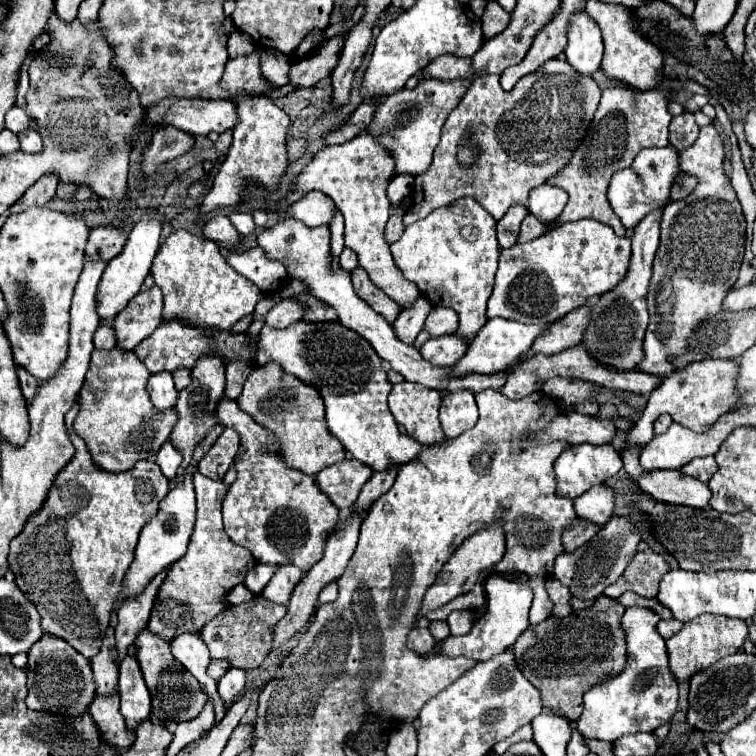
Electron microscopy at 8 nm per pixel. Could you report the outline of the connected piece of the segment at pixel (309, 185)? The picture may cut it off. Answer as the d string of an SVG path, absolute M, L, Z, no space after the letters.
M361 133L349 143L329 145L315 155L295 183L295 191L323 191L329 195L345 217L345 247L359 255L359 265L369 273L369 279L401 309L411 307L419 297L415 283L403 279L403 273L391 259L389 245L383 237L385 223L391 215L391 203L387 199L387 185L395 175L393 155L371 133Z

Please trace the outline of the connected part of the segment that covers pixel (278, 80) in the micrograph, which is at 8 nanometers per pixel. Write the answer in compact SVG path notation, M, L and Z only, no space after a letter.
M263 51L261 53L261 71L263 71L263 77L277 85L277 87L283 87L289 83L289 69L291 69L291 63L289 63L289 57L283 55L281 51Z

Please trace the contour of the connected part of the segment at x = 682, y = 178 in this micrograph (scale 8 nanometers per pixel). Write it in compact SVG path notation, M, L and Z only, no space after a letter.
M681 173L677 177L673 189L671 189L671 199L683 199L683 197L687 197L695 189L695 183L697 183L695 177L691 177L687 173Z

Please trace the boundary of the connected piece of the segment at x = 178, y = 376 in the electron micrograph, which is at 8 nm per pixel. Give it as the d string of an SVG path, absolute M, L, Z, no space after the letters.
M179 369L179 371L175 371L173 379L175 379L175 387L179 391L183 391L191 383L191 369Z

